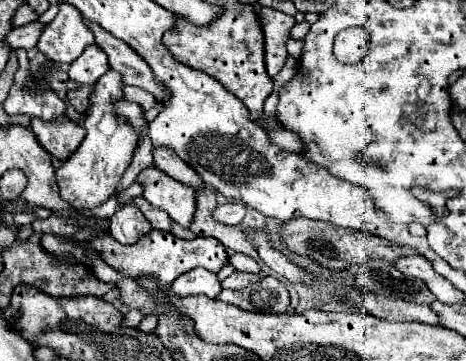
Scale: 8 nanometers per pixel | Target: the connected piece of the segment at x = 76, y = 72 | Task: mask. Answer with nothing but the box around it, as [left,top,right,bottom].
[69,45,109,87]

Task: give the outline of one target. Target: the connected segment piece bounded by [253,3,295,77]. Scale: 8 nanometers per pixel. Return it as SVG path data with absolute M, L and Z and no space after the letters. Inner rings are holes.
M253 3L253 11L257 11L257 17L261 19L261 27L265 31L265 69L269 77L273 77L281 71L287 59L285 41L289 37L289 29L295 25L295 19L281 11L261 7L259 3Z

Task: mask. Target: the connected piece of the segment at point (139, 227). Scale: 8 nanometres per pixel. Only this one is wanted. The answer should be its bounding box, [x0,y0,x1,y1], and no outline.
[111,203,151,245]

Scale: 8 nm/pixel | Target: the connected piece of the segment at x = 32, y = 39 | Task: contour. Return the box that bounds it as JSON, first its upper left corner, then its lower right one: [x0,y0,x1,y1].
[7,21,45,49]

